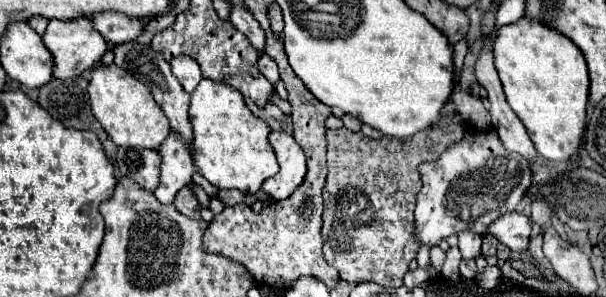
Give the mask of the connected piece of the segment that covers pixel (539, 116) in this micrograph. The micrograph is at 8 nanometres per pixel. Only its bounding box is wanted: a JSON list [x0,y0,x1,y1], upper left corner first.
[494,17,588,161]

